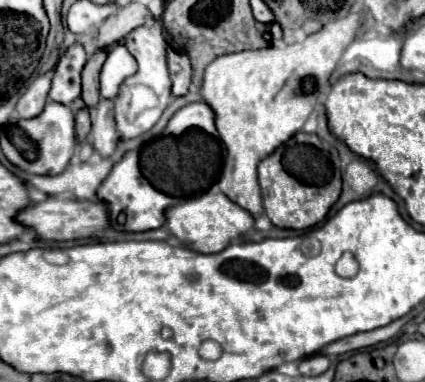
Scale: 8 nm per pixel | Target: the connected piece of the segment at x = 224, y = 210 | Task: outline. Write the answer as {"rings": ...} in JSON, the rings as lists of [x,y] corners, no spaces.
{"rings":[[[204,193],[200,197],[192,197],[192,201],[182,201],[180,205],[172,205],[166,209],[168,231],[180,239],[180,243],[198,253],[218,253],[222,251],[234,237],[246,233],[254,225],[254,217],[232,203],[224,193]]]}

